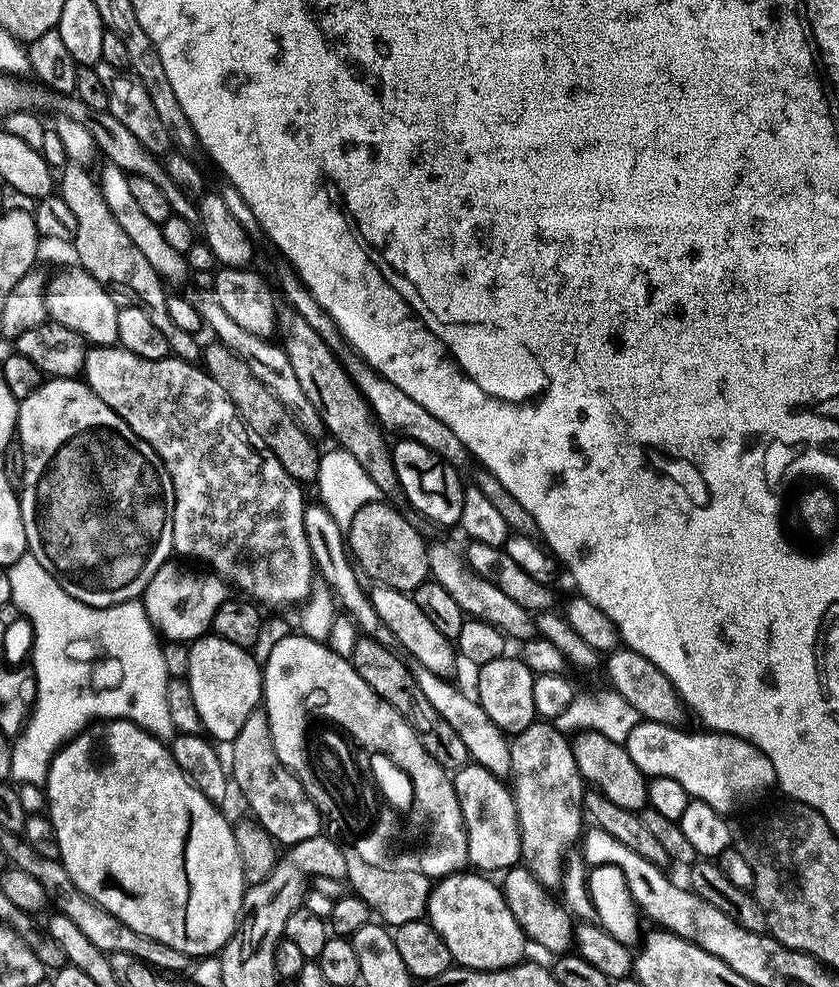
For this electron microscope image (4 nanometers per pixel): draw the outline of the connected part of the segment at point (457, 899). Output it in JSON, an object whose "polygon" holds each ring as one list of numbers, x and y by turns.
{"polygon":[[461,870,451,876,439,877,433,883,432,893,428,895,428,910,426,919,434,930,446,942,446,950,450,950,453,961,461,968,474,970,498,970,509,968,511,964,519,964,525,959,524,944,526,937,524,931,518,926,514,914,510,914,510,906,506,906,506,898,501,885,495,879,481,874,475,870]]}

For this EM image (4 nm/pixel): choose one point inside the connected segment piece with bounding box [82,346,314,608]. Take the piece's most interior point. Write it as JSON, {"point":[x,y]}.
{"point":[240,512]}

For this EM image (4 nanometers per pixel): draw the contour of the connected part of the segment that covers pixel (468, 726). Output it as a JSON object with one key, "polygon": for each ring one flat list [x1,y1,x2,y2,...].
{"polygon":[[409,659,407,666,412,671,412,677,418,682,418,690,422,690,422,694,426,694,426,702,430,702,430,706,434,706,434,710,438,710,438,714,442,718,446,718,446,722,450,722,450,726,454,729,454,734,458,734,458,738,462,738,469,757,475,763,480,764,486,770,490,770,490,774,504,778,512,771,512,763,510,762,510,750,512,745,509,737,500,729,499,723,490,714,486,714,486,710,482,710,480,701,468,696,460,688,455,688,451,683,451,679,434,674,434,670,426,670,426,666,422,666,422,662]]}

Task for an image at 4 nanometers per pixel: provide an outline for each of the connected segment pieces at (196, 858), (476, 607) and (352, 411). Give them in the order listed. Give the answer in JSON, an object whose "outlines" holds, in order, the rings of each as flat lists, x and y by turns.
{"outlines":[[[109,720,96,722,72,737,52,758,46,785,48,806,46,815,52,821,52,834,58,838,60,863,66,866,66,874,98,906,110,910,114,918,126,922,130,930,138,930,138,934,146,934,146,938,154,938,158,942,166,942,166,946,174,946,174,950,182,950,189,958,203,958,219,953,228,945,228,939,236,933,244,910,244,863,238,854,238,842,232,833,233,825,219,812,217,805,202,794,196,785,188,779,180,764,174,762,172,749,165,741,151,736,144,728,130,723,128,720]],[[432,540,428,545,428,574,453,597,454,602,464,611,465,617,489,623,503,632,509,641,523,642,537,635,533,613,518,606,507,594,502,594,498,586,473,572,460,548,451,548,444,540]],[[289,304,281,305,277,309,277,333,281,336,281,345,295,376,298,377,298,383,302,390,306,390,306,398,310,398,314,410,324,423,327,435,332,435,341,449,349,451,361,463,362,469,378,484,385,497,392,498,389,496,397,495,398,485,390,446,388,442,384,442,385,433,339,357,308,324,304,316]]]}

